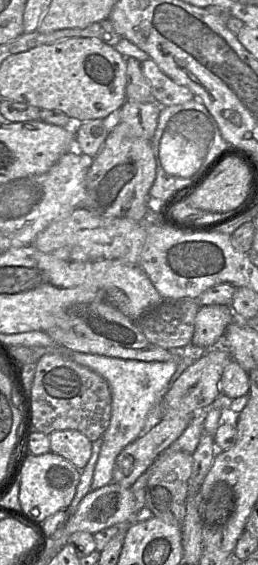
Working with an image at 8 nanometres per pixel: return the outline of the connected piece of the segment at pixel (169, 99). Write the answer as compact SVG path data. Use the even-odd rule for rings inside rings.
M152 59L141 62L141 68L151 87L152 99L161 107L184 104L196 98L190 89L166 76Z

